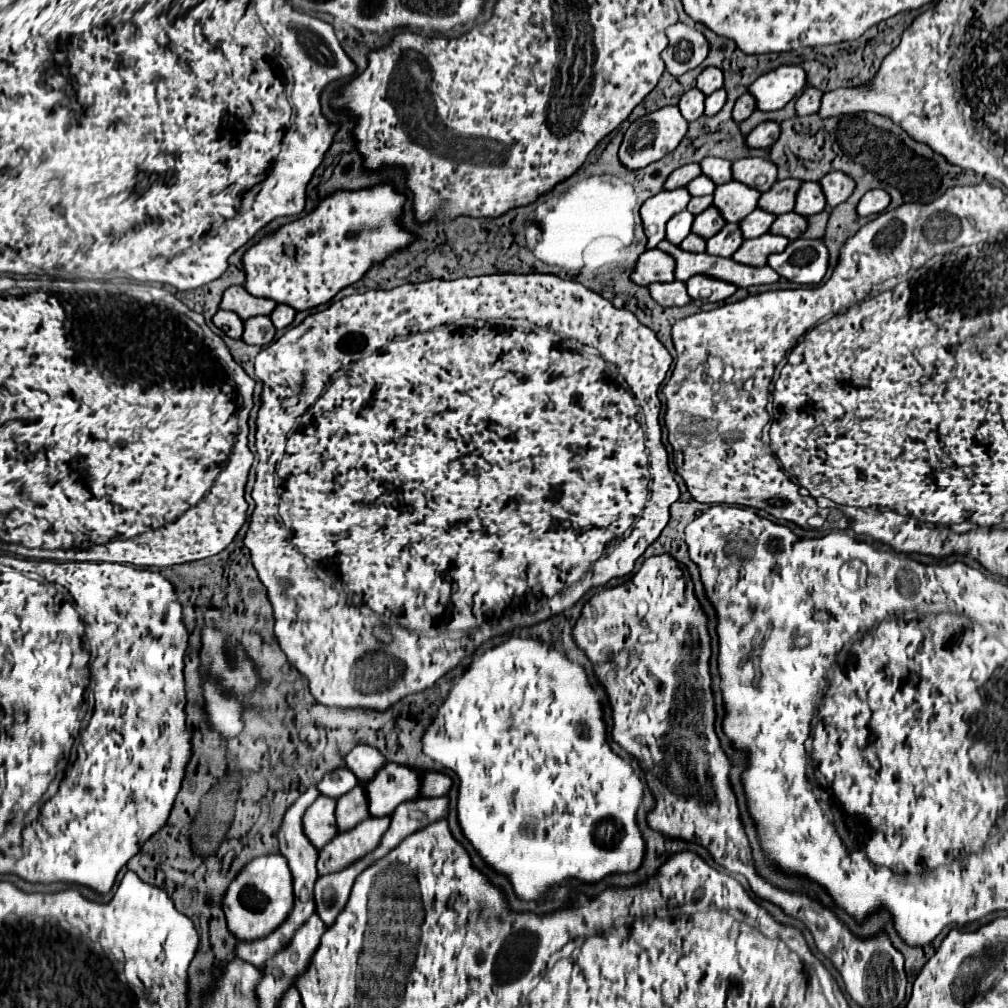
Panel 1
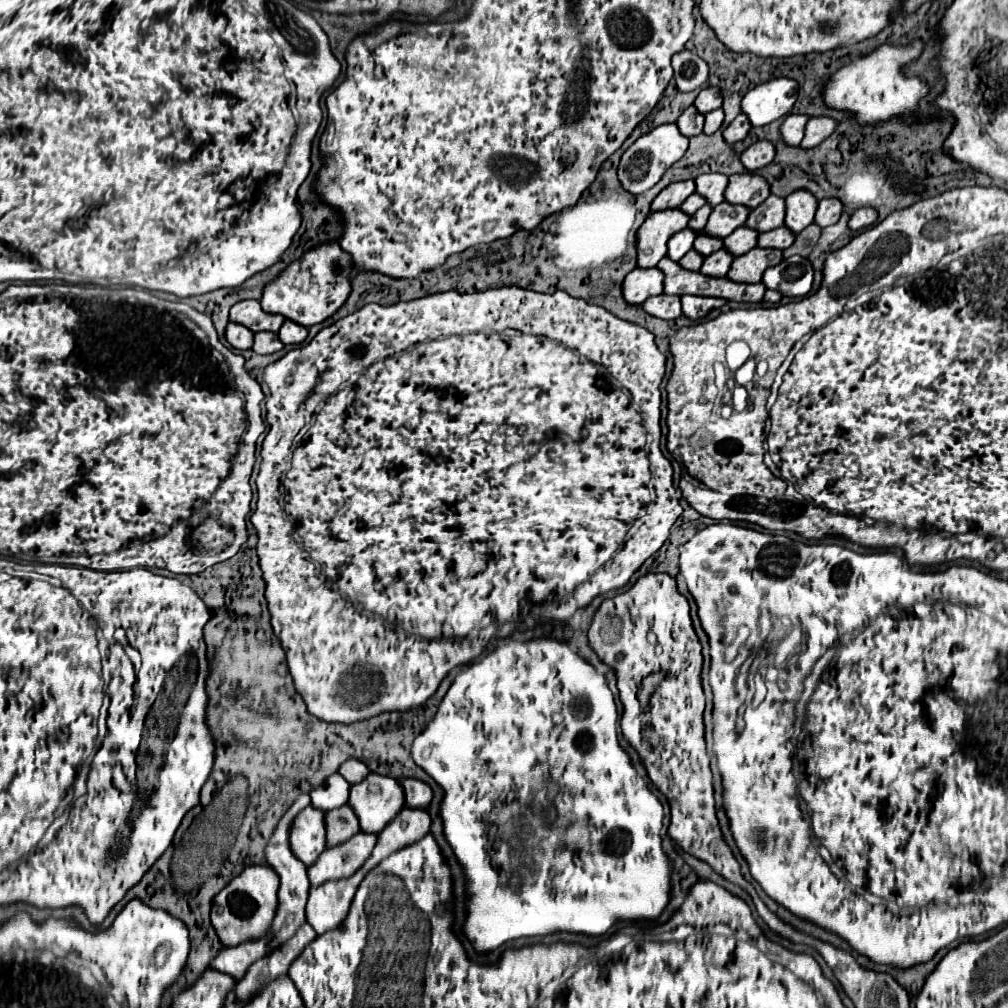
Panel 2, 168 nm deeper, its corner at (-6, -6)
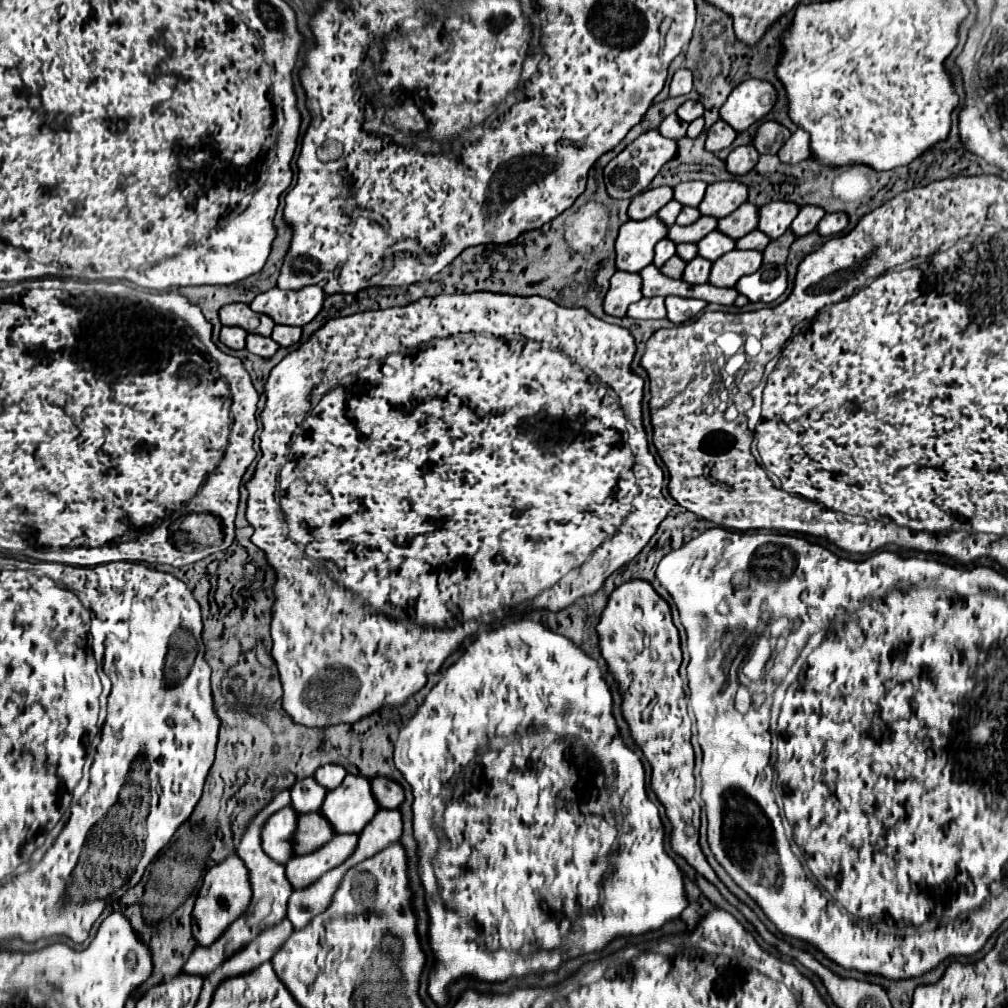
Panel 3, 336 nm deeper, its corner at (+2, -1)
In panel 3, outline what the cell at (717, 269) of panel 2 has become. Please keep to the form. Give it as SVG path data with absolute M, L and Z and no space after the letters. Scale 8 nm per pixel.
M695 257L693 261L687 263L681 279L685 283L691 283L691 285L701 285L701 283L707 283L709 271L711 271L711 263L703 257Z

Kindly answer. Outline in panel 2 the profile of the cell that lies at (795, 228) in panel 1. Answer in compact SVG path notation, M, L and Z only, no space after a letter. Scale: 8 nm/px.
M781 226L781 228L777 228L777 230L771 230L771 232L761 234L757 246L761 246L761 248L779 248L779 250L785 250L785 248L789 248L793 242L795 242L795 234L793 234L789 228Z

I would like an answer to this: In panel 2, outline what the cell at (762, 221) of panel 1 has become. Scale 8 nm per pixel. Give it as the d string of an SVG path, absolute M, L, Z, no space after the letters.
M743 226L743 228L737 228L731 236L727 236L723 240L725 242L723 248L727 248L733 256L741 256L741 254L745 254L757 246L757 238L759 238L759 232Z

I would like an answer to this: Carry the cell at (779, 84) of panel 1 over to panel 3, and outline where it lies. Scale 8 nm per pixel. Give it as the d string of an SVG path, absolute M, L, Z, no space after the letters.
M749 79L737 85L723 107L719 109L719 117L731 125L737 133L745 131L749 125L765 117L777 101L777 91L771 83Z

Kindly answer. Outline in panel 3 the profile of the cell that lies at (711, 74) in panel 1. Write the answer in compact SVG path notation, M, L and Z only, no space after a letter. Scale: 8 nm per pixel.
M685 101L679 109L677 109L677 117L685 123L691 123L695 121L697 117L703 115L703 105L697 103L697 101Z

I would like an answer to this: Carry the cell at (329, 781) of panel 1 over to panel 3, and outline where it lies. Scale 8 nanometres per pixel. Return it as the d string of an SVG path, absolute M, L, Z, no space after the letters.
M313 777L301 779L291 787L291 807L299 813L309 813L309 811L319 811L323 805L327 789L315 783Z

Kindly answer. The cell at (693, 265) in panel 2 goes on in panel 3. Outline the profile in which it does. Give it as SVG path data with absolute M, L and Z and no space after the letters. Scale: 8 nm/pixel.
M673 255L673 257L661 267L663 275L669 275L671 279L679 279L679 277L683 275L683 269L685 269L685 261L677 259L677 255Z

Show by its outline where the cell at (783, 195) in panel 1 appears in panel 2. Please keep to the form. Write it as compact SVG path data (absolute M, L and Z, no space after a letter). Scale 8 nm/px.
M771 194L765 200L765 204L759 204L759 208L751 210L745 226L755 228L759 232L767 232L783 226L783 216L785 216L785 198Z

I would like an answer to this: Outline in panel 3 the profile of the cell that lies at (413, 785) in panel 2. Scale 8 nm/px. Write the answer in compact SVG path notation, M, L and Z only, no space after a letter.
M373 777L371 779L371 793L379 807L399 807L403 803L403 787L387 777Z

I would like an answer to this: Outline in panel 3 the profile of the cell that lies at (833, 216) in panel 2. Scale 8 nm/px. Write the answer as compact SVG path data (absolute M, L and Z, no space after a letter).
M807 205L807 207L799 209L799 215L793 219L793 223L791 223L789 229L793 231L795 237L803 237L803 235L815 231L815 227L821 221L823 215L825 215L825 211L821 207L809 207Z

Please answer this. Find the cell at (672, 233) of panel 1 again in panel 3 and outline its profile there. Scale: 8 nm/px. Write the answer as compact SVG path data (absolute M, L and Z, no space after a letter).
M661 239L655 245L655 257L653 257L655 267L663 267L663 263L673 255L675 255L675 243L671 243L669 239Z

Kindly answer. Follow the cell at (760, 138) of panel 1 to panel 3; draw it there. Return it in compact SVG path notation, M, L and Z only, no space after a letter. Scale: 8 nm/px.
M743 145L729 153L729 157L725 159L725 167L731 175L745 175L757 165L757 159L759 159L759 153L755 151L755 147Z

